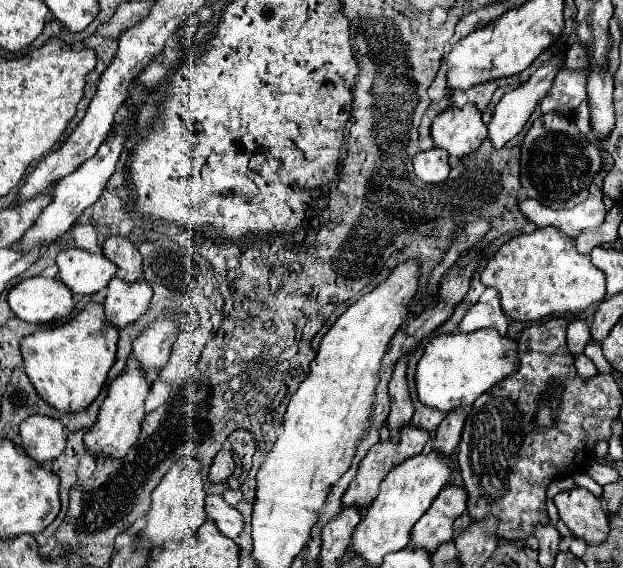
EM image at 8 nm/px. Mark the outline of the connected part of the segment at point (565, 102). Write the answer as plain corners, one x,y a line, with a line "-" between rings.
563,68
549,94
541,100
541,112
561,112
565,118
575,116
577,106
587,98
587,78
589,78
591,68
585,70
571,70

